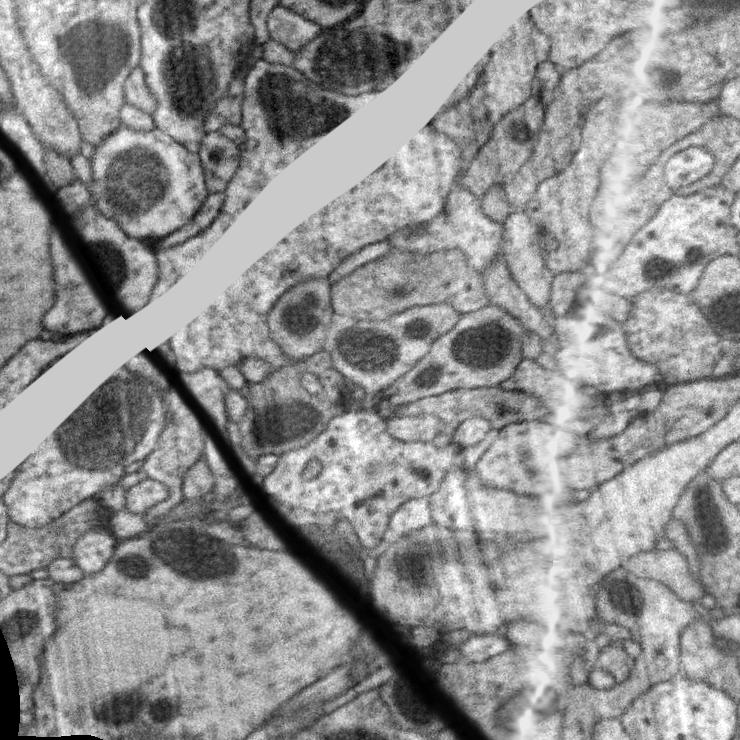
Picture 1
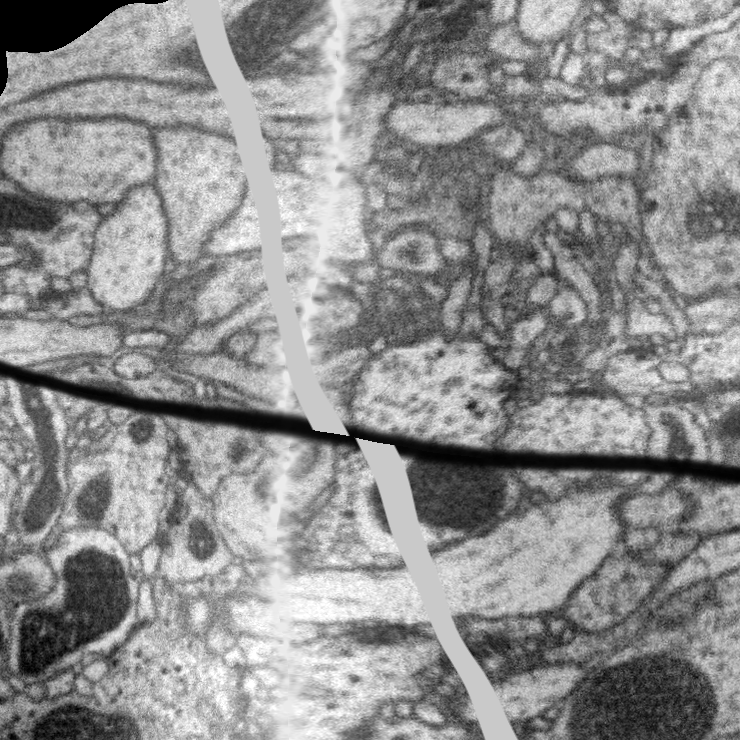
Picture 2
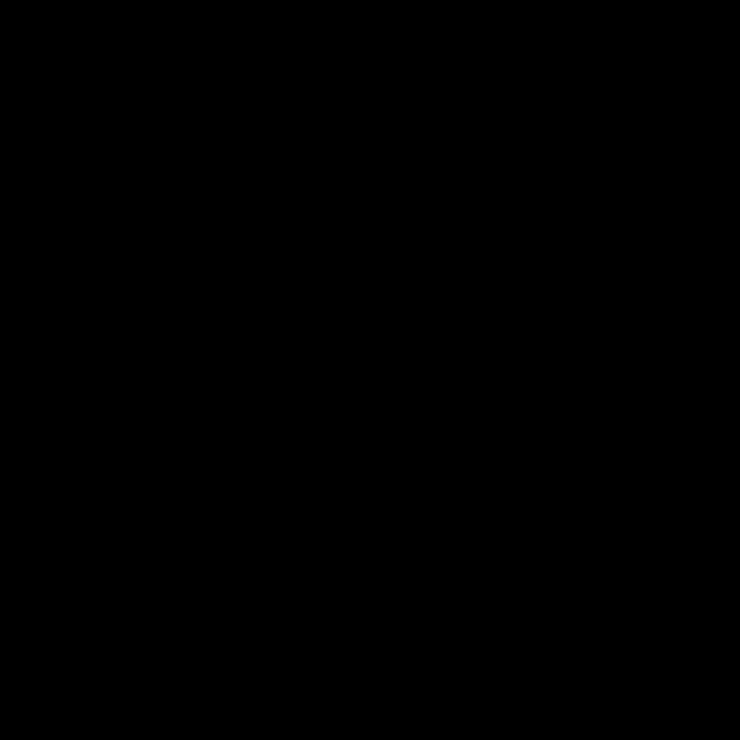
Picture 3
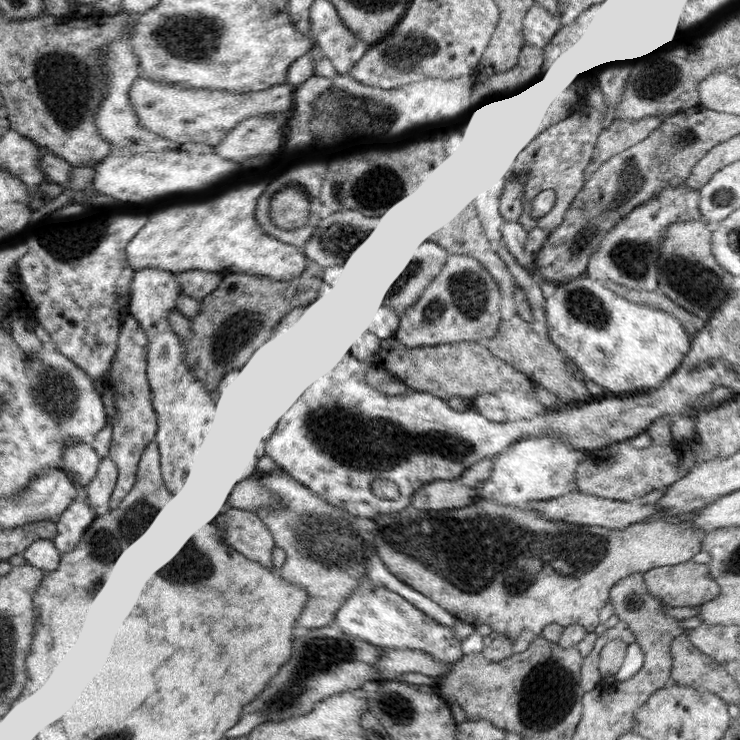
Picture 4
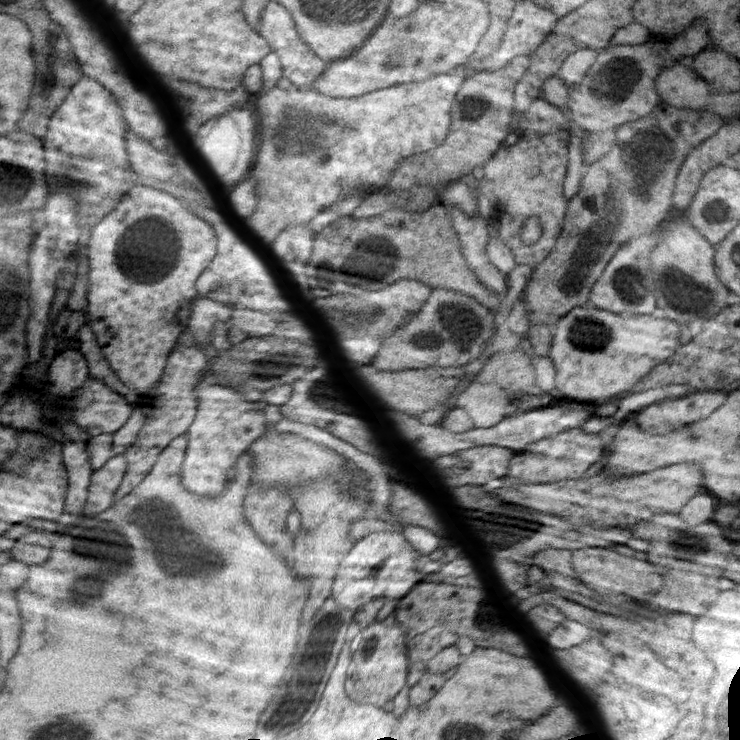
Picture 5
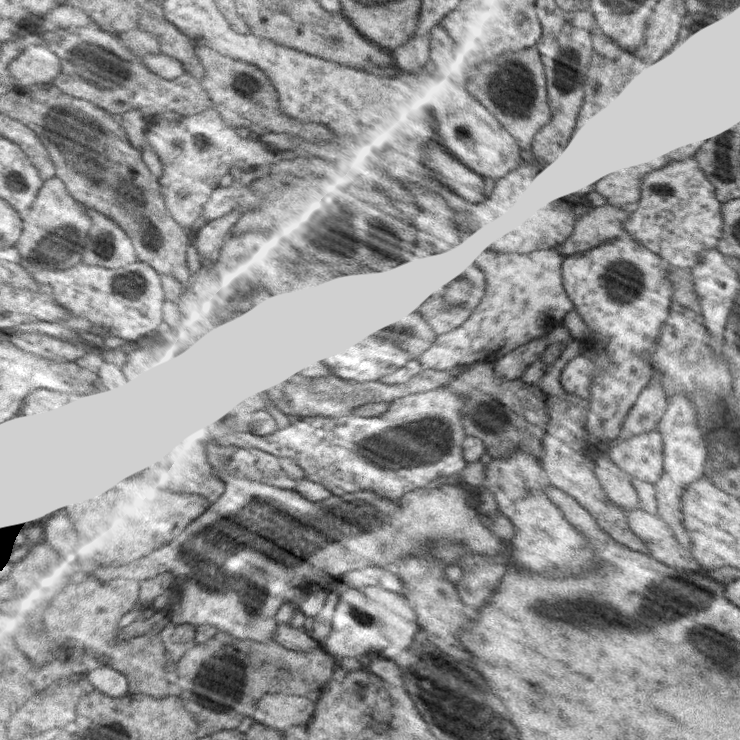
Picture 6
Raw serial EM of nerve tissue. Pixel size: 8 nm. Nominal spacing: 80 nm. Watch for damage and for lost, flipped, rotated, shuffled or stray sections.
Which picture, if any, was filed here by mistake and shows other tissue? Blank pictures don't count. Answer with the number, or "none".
2

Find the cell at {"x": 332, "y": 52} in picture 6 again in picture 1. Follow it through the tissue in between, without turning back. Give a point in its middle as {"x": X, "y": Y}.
{"x": 383, "y": 47}

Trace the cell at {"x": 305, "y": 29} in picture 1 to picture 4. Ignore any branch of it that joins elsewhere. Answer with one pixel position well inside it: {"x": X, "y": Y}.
{"x": 347, "y": 50}

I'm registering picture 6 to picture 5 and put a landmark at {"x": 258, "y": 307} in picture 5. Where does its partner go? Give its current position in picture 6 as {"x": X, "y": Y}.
{"x": 517, "y": 342}

